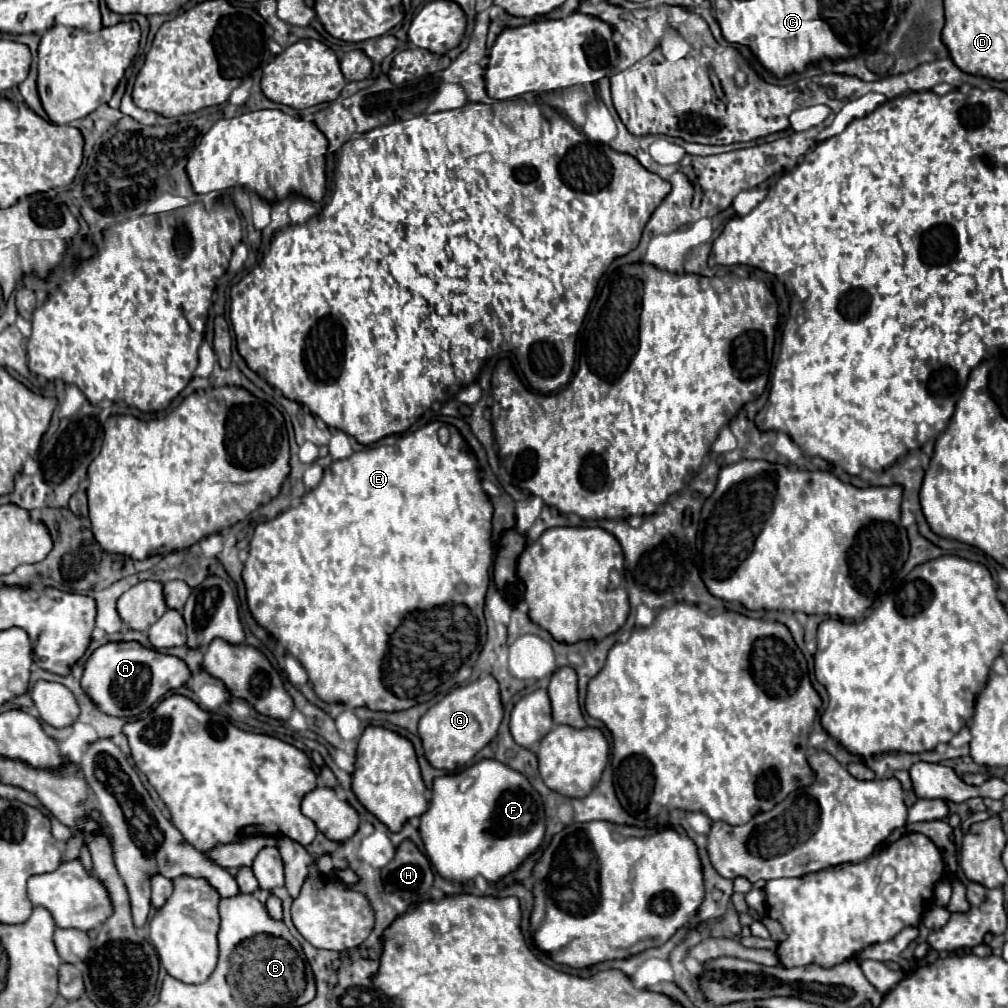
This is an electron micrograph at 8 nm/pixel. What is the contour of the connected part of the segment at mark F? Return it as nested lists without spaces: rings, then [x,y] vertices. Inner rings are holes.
[[[479,760],[461,772],[435,778],[431,792],[433,798],[429,810],[421,816],[419,832],[431,864],[445,880],[473,882],[477,876],[483,876],[487,882],[495,884],[509,872],[515,872],[531,854],[543,846],[547,816],[539,792],[523,774],[515,772],[499,760]]]

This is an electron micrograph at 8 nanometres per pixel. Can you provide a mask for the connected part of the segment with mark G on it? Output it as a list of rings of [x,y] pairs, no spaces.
[[[483,676],[471,684],[451,690],[441,702],[431,706],[419,720],[419,738],[423,740],[423,752],[433,768],[455,772],[471,762],[471,758],[489,744],[503,720],[503,706],[499,698],[499,686],[493,676]]]

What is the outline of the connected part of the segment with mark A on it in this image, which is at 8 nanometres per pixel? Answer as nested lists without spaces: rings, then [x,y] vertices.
[[[137,642],[105,644],[97,648],[83,670],[81,686],[85,694],[103,710],[105,714],[137,720],[143,712],[149,712],[157,700],[161,700],[169,690],[177,690],[187,684],[191,672],[181,658],[161,654],[151,648],[143,648]]]

